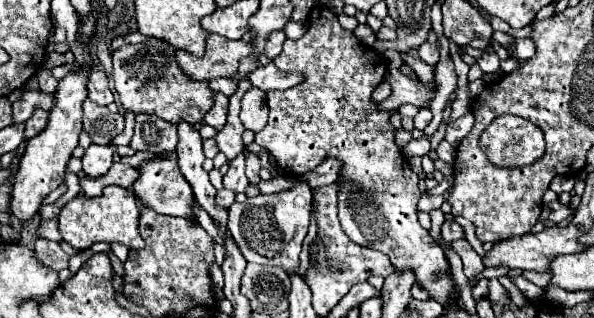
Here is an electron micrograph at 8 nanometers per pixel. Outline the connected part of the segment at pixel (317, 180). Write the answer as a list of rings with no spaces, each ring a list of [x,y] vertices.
[[[325,159],[323,165],[319,165],[317,169],[313,169],[311,173],[301,175],[301,179],[305,179],[313,189],[317,189],[319,185],[329,185],[335,183],[335,179],[341,173],[341,161],[339,159]]]

